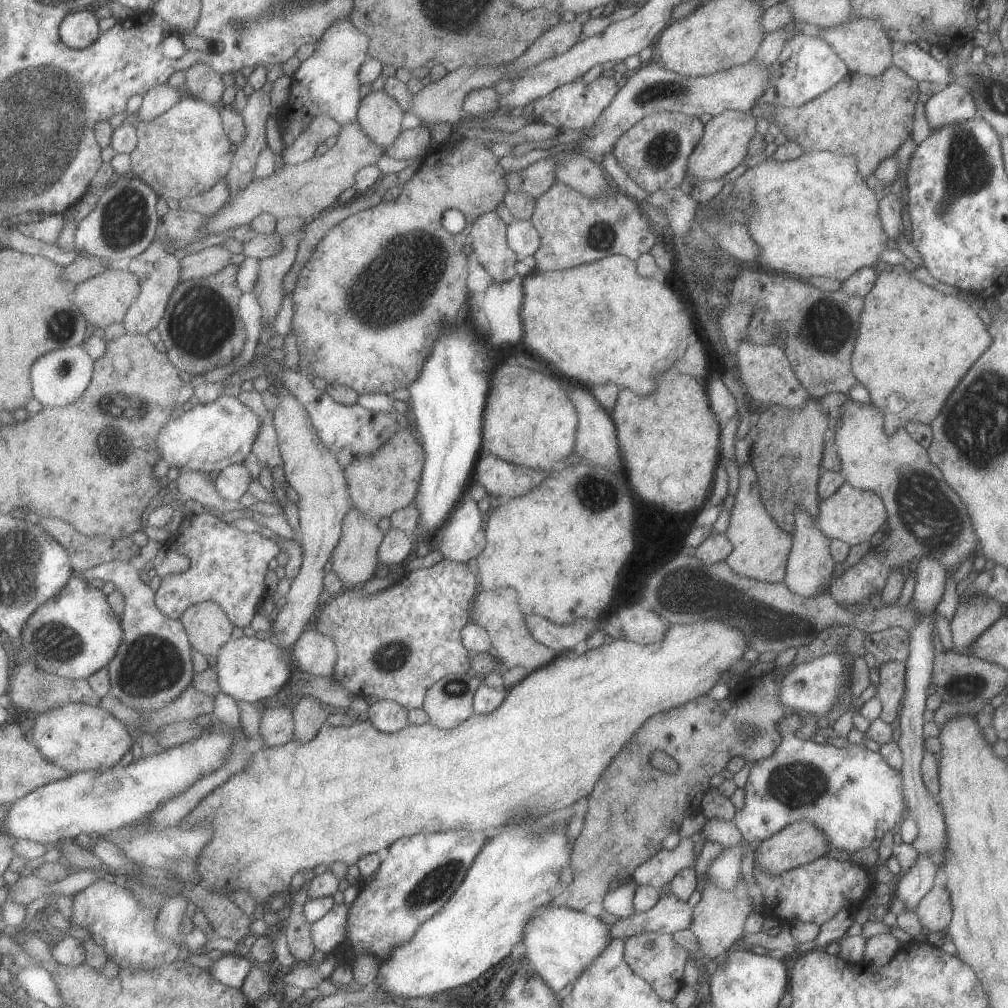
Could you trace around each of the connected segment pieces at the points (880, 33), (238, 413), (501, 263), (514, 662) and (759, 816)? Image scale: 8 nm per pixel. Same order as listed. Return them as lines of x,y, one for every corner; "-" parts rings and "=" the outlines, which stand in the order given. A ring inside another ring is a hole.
853,17
844,24
824,27
818,37
833,46
837,55
849,66
850,72
877,77
893,64
892,40
880,21
=
224,395
216,402
194,406
179,418
173,418
160,434
160,452
170,467
179,469
181,473
190,470
220,473
229,466
246,462
246,458
254,453
265,421
246,406
241,397
=
490,211
477,220
472,247
498,282
506,282
519,273
522,257
510,246
509,225
497,211
=
502,587
495,591
483,590
474,604
472,620
490,631
503,669
525,666
533,672
552,664
560,654
534,636
527,621
528,615
522,610
520,598
518,590
510,587
=
798,735
783,739
774,754
752,764
745,787
744,806
737,810
734,822
743,840
767,840
794,822
810,821
828,839
831,849
842,850
852,855
868,849
878,836
878,830
893,832
905,809
902,796
902,774
890,768
879,752
850,742
843,748
828,743
802,740

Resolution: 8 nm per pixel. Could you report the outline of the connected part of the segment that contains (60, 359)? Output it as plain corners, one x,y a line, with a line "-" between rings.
82,345
78,346
78,348
63,348
45,354
36,362
36,366
33,368
32,378
35,397
42,400
42,404
46,407
69,407
72,402
80,400
93,383
92,378
95,376
94,366
96,366
96,362
97,360
92,358
82,348

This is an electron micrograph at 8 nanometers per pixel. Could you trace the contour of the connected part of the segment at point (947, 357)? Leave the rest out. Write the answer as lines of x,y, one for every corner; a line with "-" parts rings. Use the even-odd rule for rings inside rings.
887,271
878,272
877,281
874,282
872,290
870,290
867,295
864,295
863,298
864,306
862,307
859,318
858,336
851,356
852,372
857,378
857,382
863,384
869,390
871,402
882,409
886,434
894,434
899,428
903,428
907,422
930,424
933,418
936,418
936,415
939,413
938,410
940,410
940,406
942,406
942,402
944,402
944,398
946,398
946,392
948,392
950,388
954,388
954,386
957,385
956,382
958,382
958,380
970,370
970,367
978,358
990,348
993,340
988,327
984,325
984,322
980,319
980,316
978,316
977,309
970,306
966,301
958,298
958,295
945,294
930,285
926,285
920,279
916,279
916,277
907,272
899,275
-
890,396
900,396
900,404
902,404
902,410
900,410
900,412
893,413
892,410
890,410

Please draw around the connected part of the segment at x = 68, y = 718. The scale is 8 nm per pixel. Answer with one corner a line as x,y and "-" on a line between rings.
78,702
38,716
31,736
50,762
74,775
78,772
112,769
120,765
124,756
135,747
136,741
128,727
122,719
102,706

